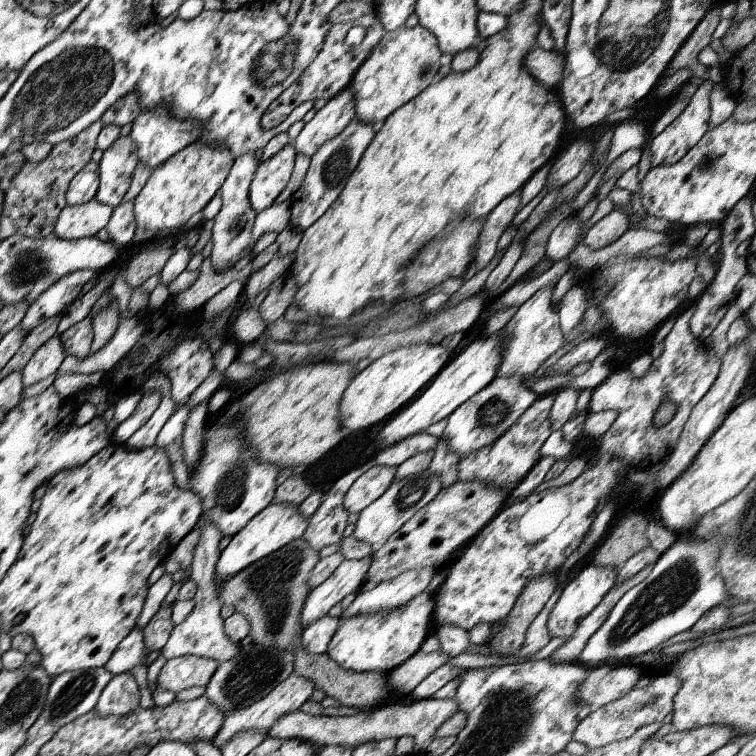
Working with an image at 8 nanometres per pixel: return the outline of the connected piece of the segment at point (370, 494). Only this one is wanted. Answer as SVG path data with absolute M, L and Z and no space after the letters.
M374 465L363 472L346 492L343 503L349 512L363 511L388 490L396 478L397 467Z

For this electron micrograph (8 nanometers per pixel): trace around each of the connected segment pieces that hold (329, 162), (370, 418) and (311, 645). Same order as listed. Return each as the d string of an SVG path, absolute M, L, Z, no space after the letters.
M355 116L338 136L327 140L316 150L315 154L311 156L310 166L302 186L290 198L290 224L293 227L303 228L305 231L332 206L346 186L350 175L358 166L364 151L376 136L376 129L377 126L363 123Z
M416 343L400 347L376 359L358 373L343 392L339 404L342 429L360 430L387 420L418 396L444 365L448 364L452 355L452 351L440 344Z
M328 614L317 618L303 630L302 646L312 654L326 653L339 622L338 617Z

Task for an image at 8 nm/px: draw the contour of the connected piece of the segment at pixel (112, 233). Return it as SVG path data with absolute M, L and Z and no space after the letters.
M132 199L122 201L115 207L108 224L105 226L110 240L117 242L120 246L130 245L134 238L137 229L133 211L134 205Z

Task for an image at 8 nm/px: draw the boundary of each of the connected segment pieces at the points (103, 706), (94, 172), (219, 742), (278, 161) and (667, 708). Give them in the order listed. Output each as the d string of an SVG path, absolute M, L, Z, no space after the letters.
M129 671L118 673L107 682L100 693L94 710L98 716L120 716L133 711L139 705L140 690Z
M90 161L71 180L65 194L68 205L81 205L95 198L99 189L99 163Z
M293 671L286 680L277 684L276 688L273 688L263 699L257 700L254 704L248 706L248 708L241 708L240 710L234 711L230 716L226 716L222 728L220 732L217 732L216 738L212 744L221 748L224 742L232 738L235 734L238 734L238 731L246 729L258 729L269 732L272 725L276 724L277 720L282 717L283 714L300 709L306 700L310 699L314 689L315 684L313 680Z
M288 142L284 148L281 148L270 158L262 159L260 161L249 186L249 201L252 208L257 213L274 205L276 197L284 190L284 187L288 184L288 181L292 176L295 165L295 156L297 153L298 152L294 148L293 143Z
M672 673L653 674L647 687L632 689L619 699L592 710L586 718L579 722L573 734L573 740L587 746L589 750L594 750L627 739L638 728L664 720L673 711L673 698L681 686L679 677Z

